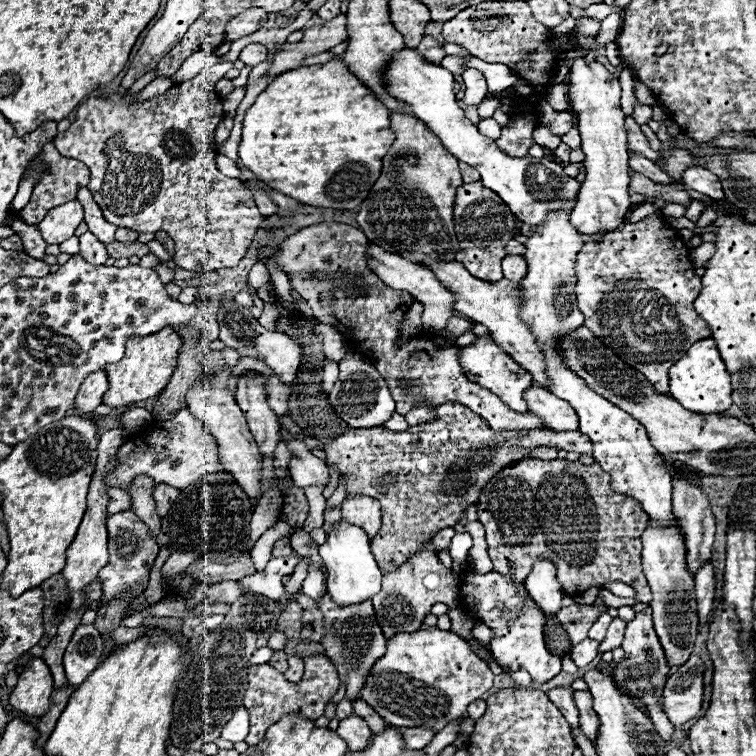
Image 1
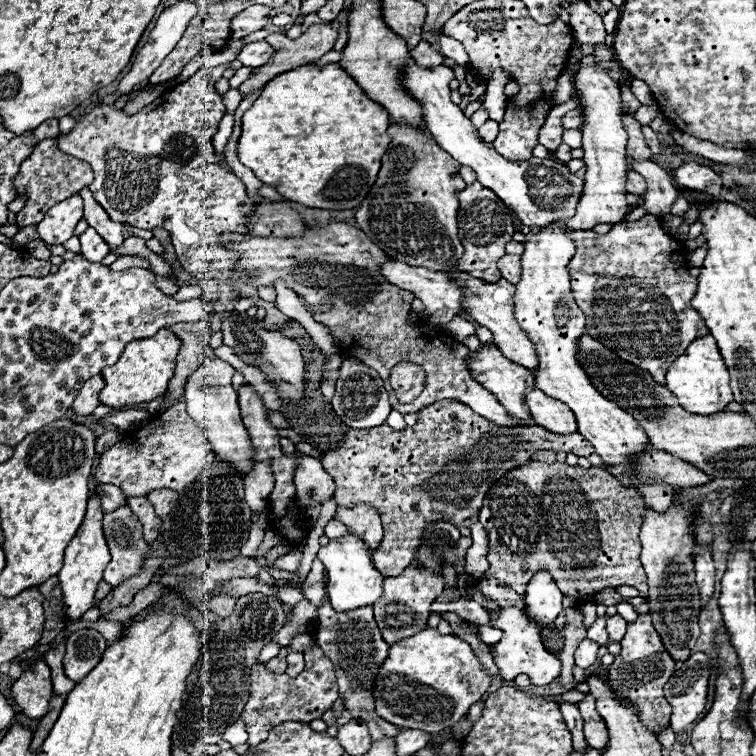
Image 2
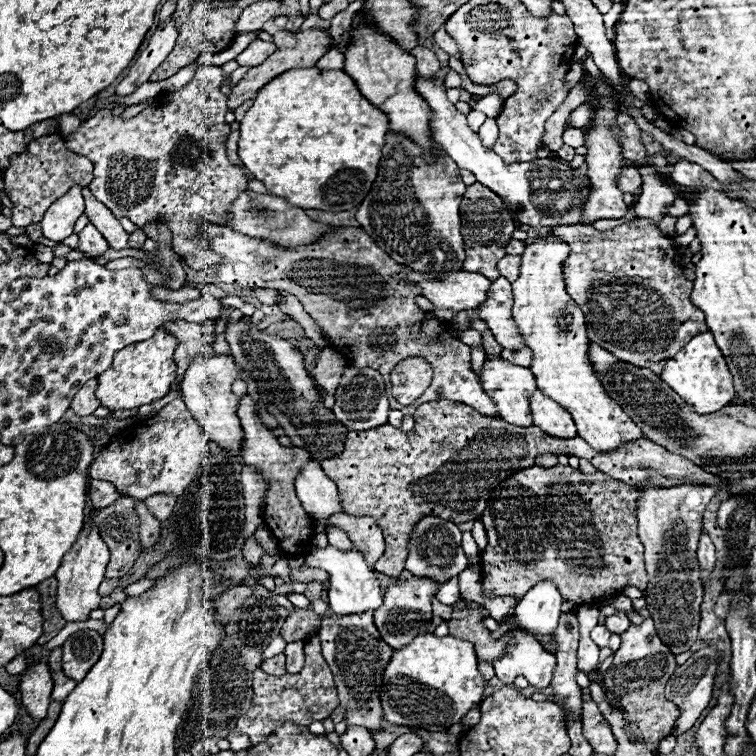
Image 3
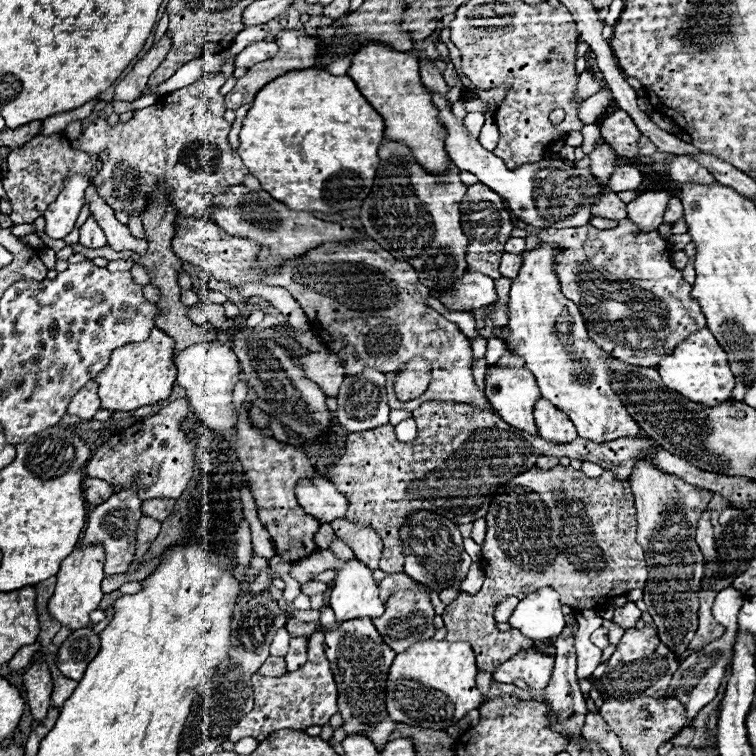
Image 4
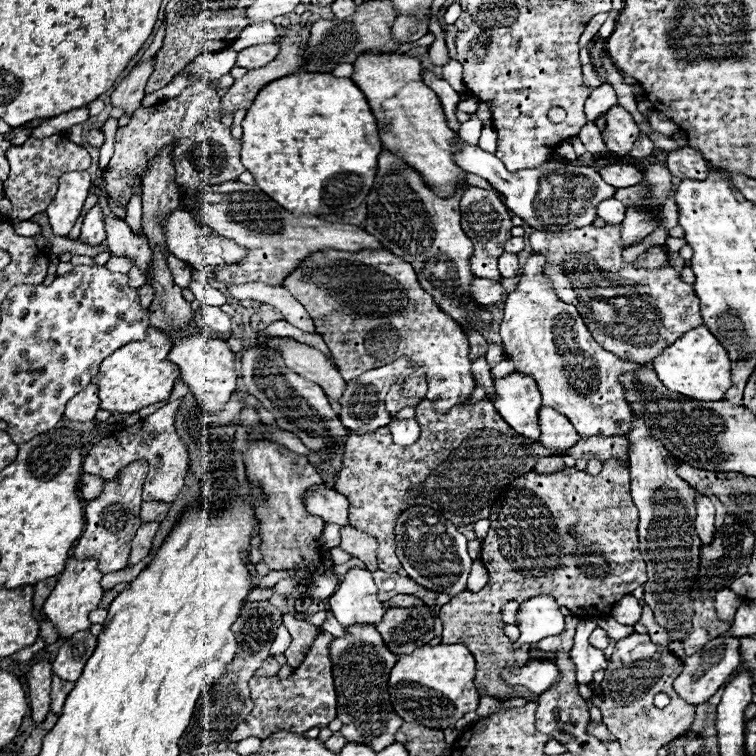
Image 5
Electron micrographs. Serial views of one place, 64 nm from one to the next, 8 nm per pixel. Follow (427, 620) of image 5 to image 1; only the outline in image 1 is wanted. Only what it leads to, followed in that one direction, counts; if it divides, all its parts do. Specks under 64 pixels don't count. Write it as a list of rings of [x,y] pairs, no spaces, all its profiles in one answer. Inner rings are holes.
[[[426,542],[394,572],[384,572],[382,590],[372,598],[376,620],[386,638],[400,632],[414,632],[422,626],[424,616],[436,602],[446,602],[450,608],[458,608],[458,574],[440,564],[436,548]]]

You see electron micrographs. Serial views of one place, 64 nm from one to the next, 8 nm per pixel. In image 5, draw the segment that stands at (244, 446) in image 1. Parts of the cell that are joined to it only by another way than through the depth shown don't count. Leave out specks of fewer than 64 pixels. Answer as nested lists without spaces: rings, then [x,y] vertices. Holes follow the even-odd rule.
[[[200,332],[196,336],[182,338],[180,342],[174,342],[174,348],[170,352],[170,362],[174,362],[180,370],[180,382],[184,382],[190,392],[196,398],[198,408],[208,414],[216,416],[220,410],[224,410],[226,402],[230,400],[230,394],[236,388],[238,374],[234,364],[234,352],[224,340],[218,340],[210,336],[208,332]]]

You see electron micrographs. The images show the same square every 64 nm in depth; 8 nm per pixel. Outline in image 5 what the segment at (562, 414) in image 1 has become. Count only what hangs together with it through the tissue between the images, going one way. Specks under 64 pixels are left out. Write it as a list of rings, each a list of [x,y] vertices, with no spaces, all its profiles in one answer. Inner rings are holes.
[[[540,406],[538,410],[538,424],[540,424],[540,442],[550,450],[566,450],[578,442],[578,432],[568,422],[566,416],[558,414],[550,406]]]

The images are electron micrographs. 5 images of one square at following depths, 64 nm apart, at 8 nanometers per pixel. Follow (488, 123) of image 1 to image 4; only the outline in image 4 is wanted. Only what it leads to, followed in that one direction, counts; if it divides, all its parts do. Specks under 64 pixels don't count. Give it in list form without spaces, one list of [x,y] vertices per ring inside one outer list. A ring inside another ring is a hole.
[[[492,117],[487,118],[481,128],[480,136],[478,136],[480,144],[482,144],[486,150],[494,150],[494,146],[496,146],[498,139],[499,131],[494,119]]]

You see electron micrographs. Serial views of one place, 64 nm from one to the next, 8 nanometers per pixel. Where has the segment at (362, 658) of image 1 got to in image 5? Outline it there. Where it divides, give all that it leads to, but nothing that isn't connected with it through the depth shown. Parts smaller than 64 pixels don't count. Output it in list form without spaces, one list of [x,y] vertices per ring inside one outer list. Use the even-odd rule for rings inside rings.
[[[370,624],[350,626],[348,634],[334,638],[330,642],[330,660],[334,668],[336,694],[338,694],[338,718],[342,720],[342,734],[350,742],[366,742],[372,750],[380,752],[382,748],[394,742],[396,730],[404,724],[388,704],[388,674],[398,660],[386,644],[378,630]]]

